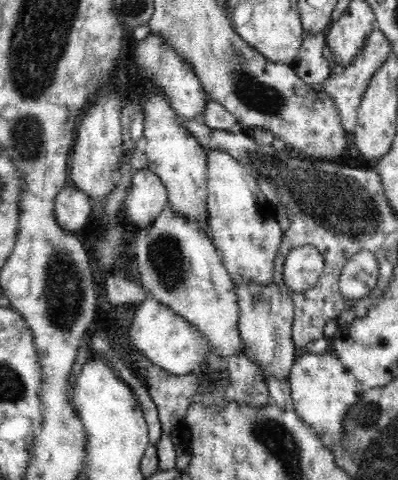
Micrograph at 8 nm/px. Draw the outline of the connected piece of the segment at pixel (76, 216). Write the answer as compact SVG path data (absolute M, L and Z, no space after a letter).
M69 183L59 189L54 205L57 224L63 230L83 235L85 224L91 221L93 208L89 196Z

